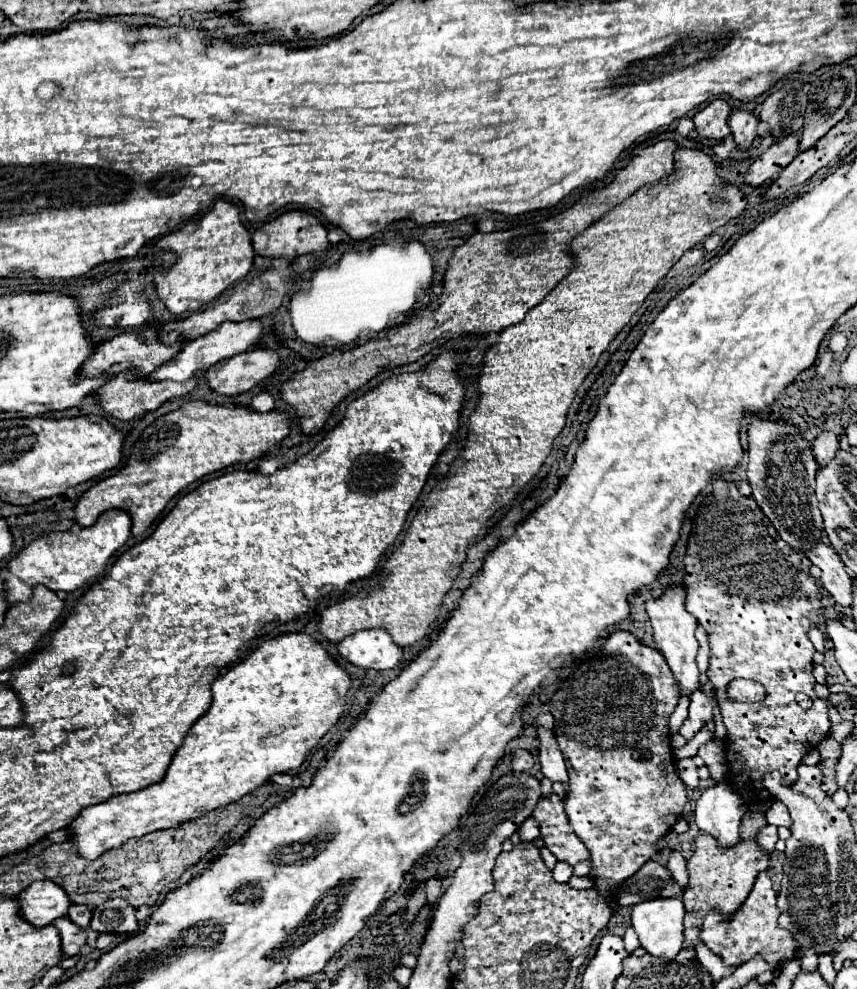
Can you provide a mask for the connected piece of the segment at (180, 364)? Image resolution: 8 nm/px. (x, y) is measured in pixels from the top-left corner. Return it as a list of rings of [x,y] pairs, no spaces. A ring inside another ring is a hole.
[[[244,320],[244,322],[224,322],[220,324],[216,330],[208,332],[206,336],[194,338],[190,342],[186,342],[180,350],[180,354],[176,354],[172,360],[168,360],[164,366],[160,366],[158,370],[152,372],[152,376],[148,376],[150,380],[176,380],[176,382],[184,382],[190,376],[194,376],[196,372],[206,372],[210,366],[214,366],[220,360],[232,358],[240,352],[246,352],[250,346],[254,346],[258,340],[262,338],[262,324],[260,320]]]

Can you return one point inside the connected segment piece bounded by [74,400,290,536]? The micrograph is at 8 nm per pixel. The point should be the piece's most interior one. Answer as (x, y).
(179, 448)

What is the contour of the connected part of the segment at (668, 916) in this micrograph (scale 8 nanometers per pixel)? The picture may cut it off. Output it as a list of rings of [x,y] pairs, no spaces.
[[[654,898],[654,900],[640,902],[632,906],[632,916],[630,916],[632,928],[640,938],[640,946],[652,956],[658,956],[664,960],[672,960],[684,946],[682,918],[684,918],[684,904],[680,898]]]

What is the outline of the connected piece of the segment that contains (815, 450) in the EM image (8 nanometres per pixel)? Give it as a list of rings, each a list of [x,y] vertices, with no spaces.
[[[822,432],[812,444],[812,454],[820,468],[834,458],[836,450],[838,450],[838,436],[834,432]]]

